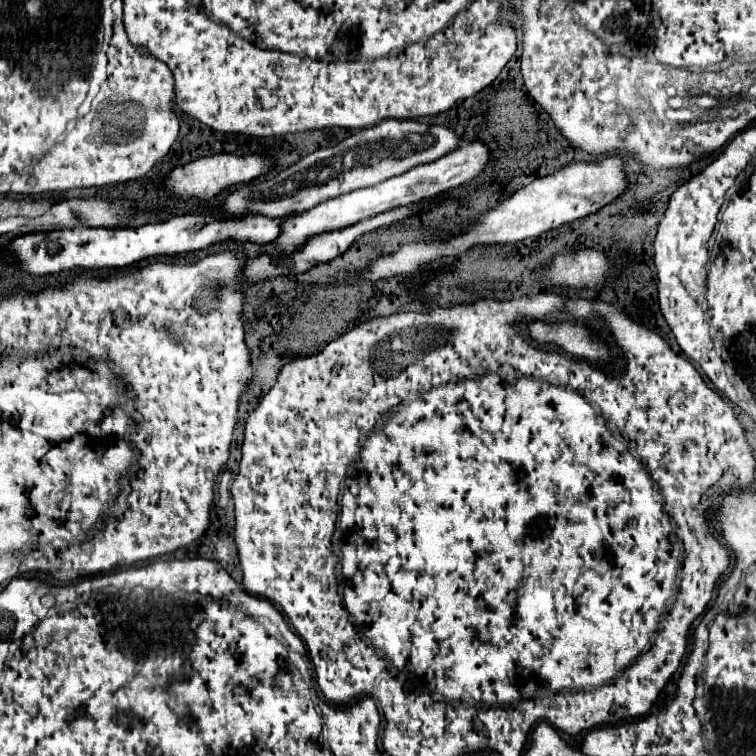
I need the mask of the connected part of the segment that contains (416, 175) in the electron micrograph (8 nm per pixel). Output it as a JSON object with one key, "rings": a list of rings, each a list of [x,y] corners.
{"rings":[[[463,142],[451,154],[447,154],[447,156],[435,160],[435,162],[415,166],[415,168],[409,170],[409,174],[389,178],[389,180],[385,180],[377,186],[371,186],[371,188],[363,188],[363,190],[355,190],[355,192],[349,192],[349,194],[343,194],[343,196],[337,196],[337,198],[329,198],[329,200],[317,204],[315,208],[299,214],[299,216],[287,218],[285,226],[283,226],[283,234],[275,242],[265,246],[265,250],[275,250],[275,252],[289,254],[289,250],[299,248],[313,234],[319,234],[319,232],[325,232],[325,230],[339,230],[339,228],[351,226],[355,222],[361,222],[365,218],[377,216],[381,212],[387,212],[387,210],[399,208],[399,206],[413,206],[417,202],[439,196],[445,190],[457,188],[457,186],[467,184],[469,180],[473,180],[477,174],[481,174],[487,168],[487,162],[491,158],[493,158],[493,152],[487,148],[487,144],[483,144],[483,142]]]}

